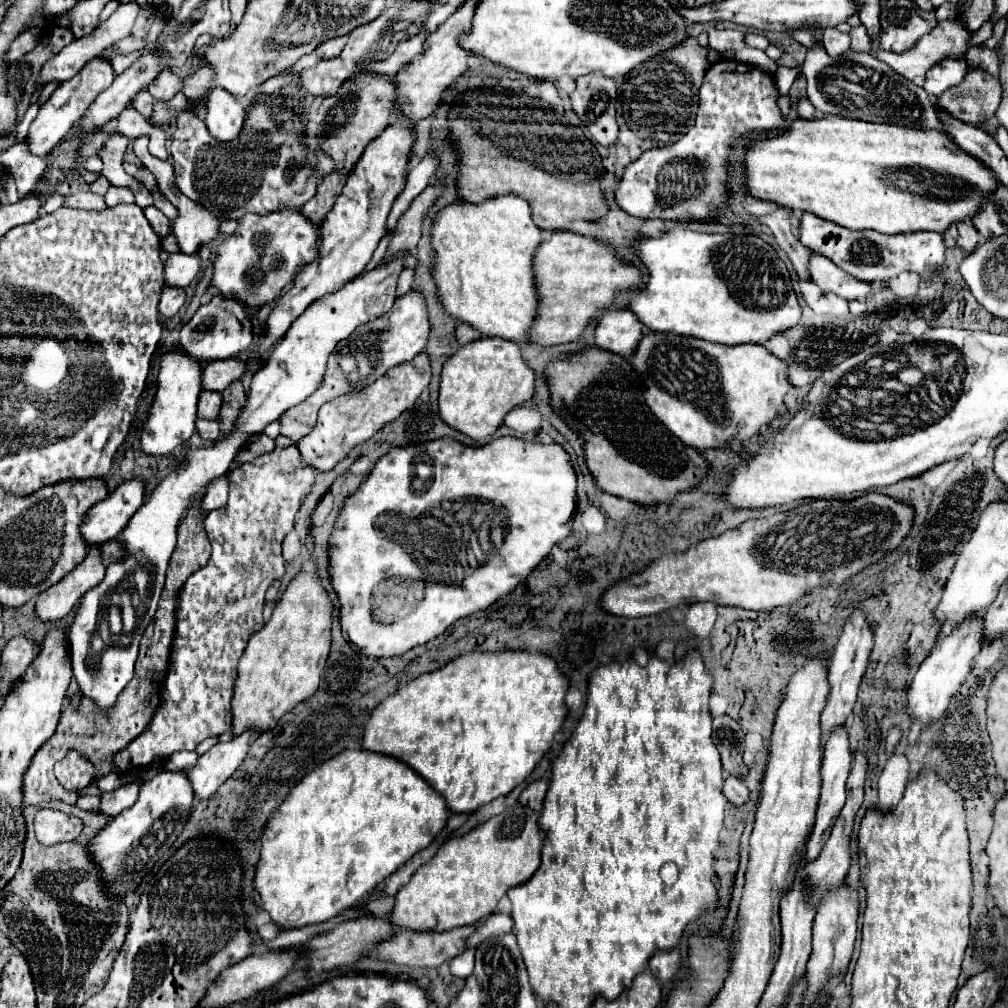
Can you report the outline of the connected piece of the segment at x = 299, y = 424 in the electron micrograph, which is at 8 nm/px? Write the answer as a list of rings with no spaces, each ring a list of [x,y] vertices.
[[[327,376],[327,380],[324,378],[321,386],[303,404],[289,408],[281,416],[281,434],[291,438],[297,444],[303,436],[307,436],[313,430],[319,408],[325,402],[329,402],[337,396],[343,396],[351,390],[355,390],[355,387],[347,382],[345,376]]]

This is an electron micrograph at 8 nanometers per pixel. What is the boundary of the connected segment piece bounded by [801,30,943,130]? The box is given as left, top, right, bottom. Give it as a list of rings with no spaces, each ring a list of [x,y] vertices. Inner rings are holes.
[[[817,30],[813,36],[819,40],[819,46],[807,52],[807,60],[801,70],[807,76],[809,102],[819,112],[867,122],[889,122],[907,128],[943,130],[935,114],[935,102],[929,98],[929,94],[925,94],[923,88],[915,86],[871,54],[849,50],[849,54],[833,58],[823,50],[821,30]]]

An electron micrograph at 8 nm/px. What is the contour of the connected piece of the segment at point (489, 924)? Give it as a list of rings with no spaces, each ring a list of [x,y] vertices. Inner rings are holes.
[[[495,912],[491,914],[487,920],[483,920],[479,926],[477,926],[477,932],[469,938],[467,946],[479,946],[485,938],[491,938],[491,936],[505,936],[513,930],[513,920],[509,914],[501,914],[501,912]]]

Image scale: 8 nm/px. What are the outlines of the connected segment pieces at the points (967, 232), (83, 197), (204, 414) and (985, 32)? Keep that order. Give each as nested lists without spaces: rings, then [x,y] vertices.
[[[959,222],[957,224],[959,228],[959,238],[957,238],[957,246],[963,248],[967,254],[971,254],[981,242],[979,242],[979,234],[977,234],[977,228],[973,226],[973,222]]]
[[[79,192],[65,196],[65,206],[69,208],[83,208],[83,210],[105,210],[105,198],[93,192]]]
[[[203,392],[197,416],[199,418],[207,418],[207,420],[217,420],[221,404],[223,402],[221,402],[221,394],[219,392]]]
[[[987,21],[977,32],[973,33],[973,42],[971,42],[971,46],[973,44],[981,44],[981,42],[984,42],[985,40],[989,39],[993,34],[993,24],[991,22]]]

